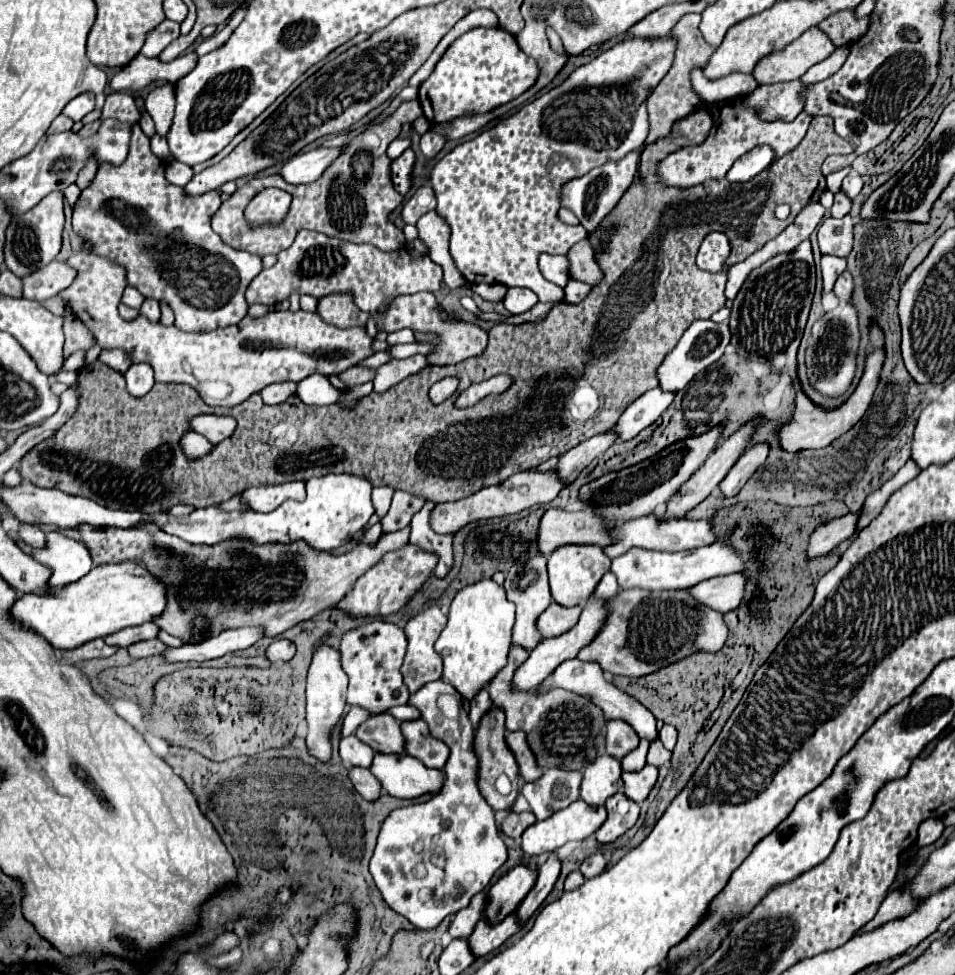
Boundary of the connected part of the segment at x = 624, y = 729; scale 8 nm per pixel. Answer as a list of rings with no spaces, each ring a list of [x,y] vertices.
[[[610,719],[608,721],[608,733],[606,733],[606,753],[622,759],[628,751],[638,747],[640,737],[632,731],[632,727],[628,727],[628,723],[620,721],[620,719]]]

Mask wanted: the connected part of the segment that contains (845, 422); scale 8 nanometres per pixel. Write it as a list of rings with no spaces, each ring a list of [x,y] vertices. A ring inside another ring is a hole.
[[[878,325],[870,327],[870,339],[872,339],[872,345],[876,347],[874,353],[868,353],[866,357],[866,369],[864,369],[864,375],[856,387],[856,391],[850,395],[850,399],[834,409],[834,411],[824,411],[820,407],[816,407],[814,403],[810,403],[804,395],[796,395],[794,397],[794,411],[792,411],[792,419],[788,423],[782,423],[776,433],[778,433],[778,441],[780,441],[780,449],[782,451],[788,451],[788,453],[798,453],[798,451],[804,451],[804,449],[822,449],[822,447],[828,447],[834,439],[838,439],[840,435],[844,435],[846,431],[850,431],[854,427],[856,421],[862,419],[862,415],[866,413],[866,409],[870,407],[870,401],[872,401],[872,395],[874,395],[874,389],[878,385],[878,375],[880,375],[880,369],[882,369],[882,361],[884,361],[884,333]]]

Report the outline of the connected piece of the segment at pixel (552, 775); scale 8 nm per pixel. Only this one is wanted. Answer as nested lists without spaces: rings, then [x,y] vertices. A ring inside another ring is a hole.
[[[546,769],[540,779],[524,783],[520,791],[528,799],[534,815],[542,821],[578,799],[580,781],[582,781],[580,771]]]

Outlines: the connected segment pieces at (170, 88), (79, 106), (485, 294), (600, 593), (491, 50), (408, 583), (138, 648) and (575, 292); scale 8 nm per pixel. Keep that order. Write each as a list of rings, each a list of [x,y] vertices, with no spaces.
[[[164,83],[154,87],[146,101],[146,111],[156,123],[156,133],[165,137],[168,133],[168,127],[172,125],[172,115],[174,115],[174,105],[176,105],[176,95],[174,95],[174,85]]]
[[[82,93],[78,97],[74,97],[66,107],[64,107],[64,115],[70,117],[72,121],[82,121],[82,117],[86,117],[92,109],[94,109],[94,95],[92,93]]]
[[[475,283],[472,285],[472,291],[480,295],[484,300],[491,302],[502,301],[507,287],[502,284],[487,284],[487,283]]]
[[[608,571],[608,573],[602,577],[600,585],[596,587],[596,591],[594,591],[594,597],[598,597],[598,599],[612,599],[616,593],[618,593],[616,575],[612,575],[612,571]]]
[[[474,27],[448,47],[432,75],[420,85],[418,99],[426,119],[436,127],[472,113],[482,115],[510,103],[530,89],[538,75],[538,63],[520,51],[514,35],[502,27]]]
[[[406,543],[402,549],[382,555],[382,559],[374,567],[370,567],[364,575],[360,575],[352,585],[352,591],[348,591],[348,595],[336,607],[354,619],[364,619],[364,617],[374,619],[374,617],[388,617],[392,613],[398,613],[402,611],[402,607],[408,605],[414,593],[418,593],[424,587],[428,577],[434,573],[436,563],[438,563],[438,555],[426,553]]]
[[[150,639],[150,641],[140,641],[128,647],[128,653],[132,659],[144,659],[144,657],[152,657],[152,655],[160,655],[164,653],[166,645],[160,639]]]
[[[570,277],[565,289],[564,299],[569,303],[579,303],[589,294],[592,286],[586,283],[576,281]]]

